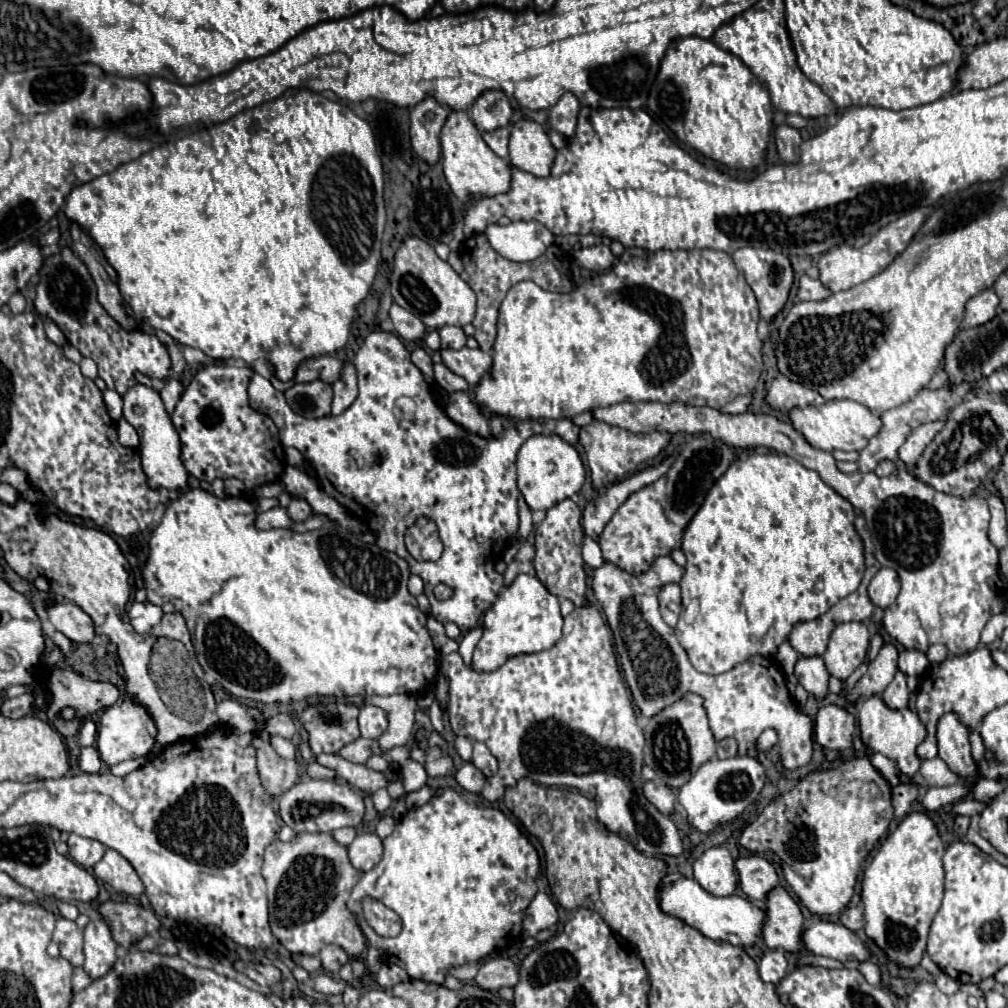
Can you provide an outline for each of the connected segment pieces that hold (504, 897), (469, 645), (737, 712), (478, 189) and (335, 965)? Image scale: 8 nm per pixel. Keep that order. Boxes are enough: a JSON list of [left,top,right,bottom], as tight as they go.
[[348,789,540,985],[458,625,482,669],[592,557,814,769],[440,111,510,203],[320,945,350,975]]

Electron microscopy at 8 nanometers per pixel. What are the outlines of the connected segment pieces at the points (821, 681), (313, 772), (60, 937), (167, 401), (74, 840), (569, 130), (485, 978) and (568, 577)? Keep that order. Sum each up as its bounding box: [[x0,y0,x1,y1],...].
[[794,655,828,699],[308,761,336,779],[52,917,84,967],[160,377,184,413],[68,833,106,869],[550,93,580,137],[474,957,520,991],[536,499,586,607]]

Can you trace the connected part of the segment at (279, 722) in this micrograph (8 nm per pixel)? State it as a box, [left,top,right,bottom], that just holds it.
[270,713,296,739]

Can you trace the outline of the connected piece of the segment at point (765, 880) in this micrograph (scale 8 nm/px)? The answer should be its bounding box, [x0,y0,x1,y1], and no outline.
[736,855,778,901]

